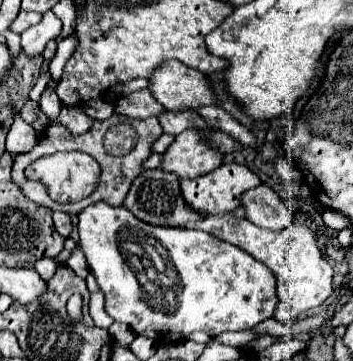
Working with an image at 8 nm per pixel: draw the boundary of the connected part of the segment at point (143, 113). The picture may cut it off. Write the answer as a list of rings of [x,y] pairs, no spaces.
[[[139,90],[139,92],[133,92],[129,96],[119,98],[115,112],[123,114],[123,116],[145,120],[145,118],[151,118],[151,116],[161,116],[167,110],[163,110],[163,106],[151,96],[149,90]]]

